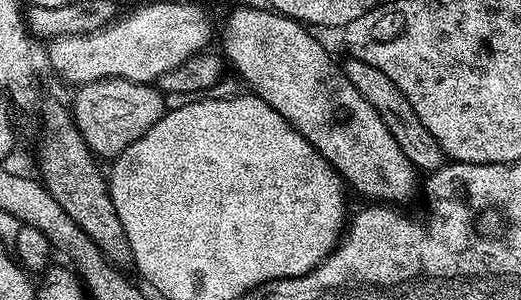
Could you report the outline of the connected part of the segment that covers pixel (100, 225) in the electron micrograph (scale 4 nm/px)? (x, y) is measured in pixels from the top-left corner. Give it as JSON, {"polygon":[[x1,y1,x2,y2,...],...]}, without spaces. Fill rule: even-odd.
{"polygon":[[49,104,40,113,41,116,41,173,39,179,46,190,67,210,67,218,91,238,102,255,114,265,125,270,133,264,131,242,127,242,127,234,123,234,123,222,119,222,119,214,115,214,115,206,111,202,109,181,106,173,101,172,98,157,83,142,79,130,73,125,72,115,65,112,57,104]]}

